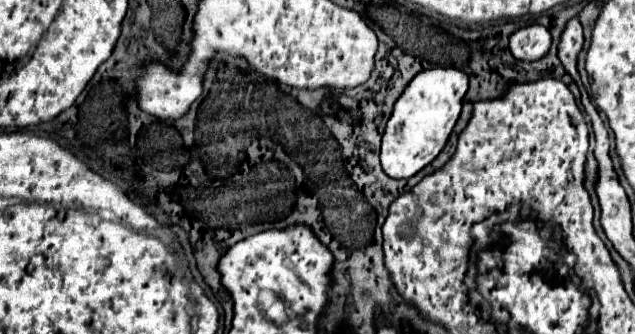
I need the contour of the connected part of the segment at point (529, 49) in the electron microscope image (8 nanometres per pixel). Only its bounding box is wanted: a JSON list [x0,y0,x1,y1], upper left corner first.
[510,24,552,62]

